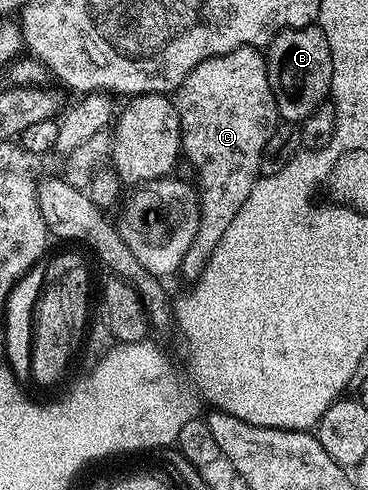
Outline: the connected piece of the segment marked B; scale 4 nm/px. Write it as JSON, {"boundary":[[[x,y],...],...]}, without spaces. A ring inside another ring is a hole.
{"boundary":[[[317,24],[280,31],[270,41],[264,56],[268,83],[274,92],[278,116],[283,122],[301,123],[305,117],[312,115],[312,111],[316,111],[316,107],[320,107],[329,98],[332,83],[332,51],[328,39],[322,34]]]}

